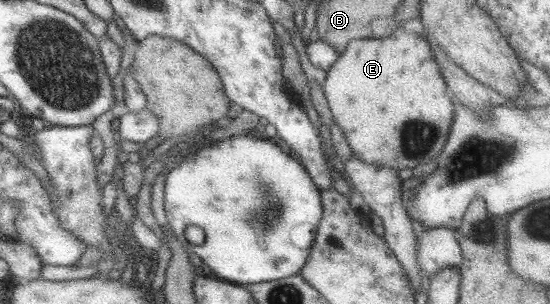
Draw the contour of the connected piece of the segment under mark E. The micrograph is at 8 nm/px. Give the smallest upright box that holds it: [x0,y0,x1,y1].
[324,26,455,170]

